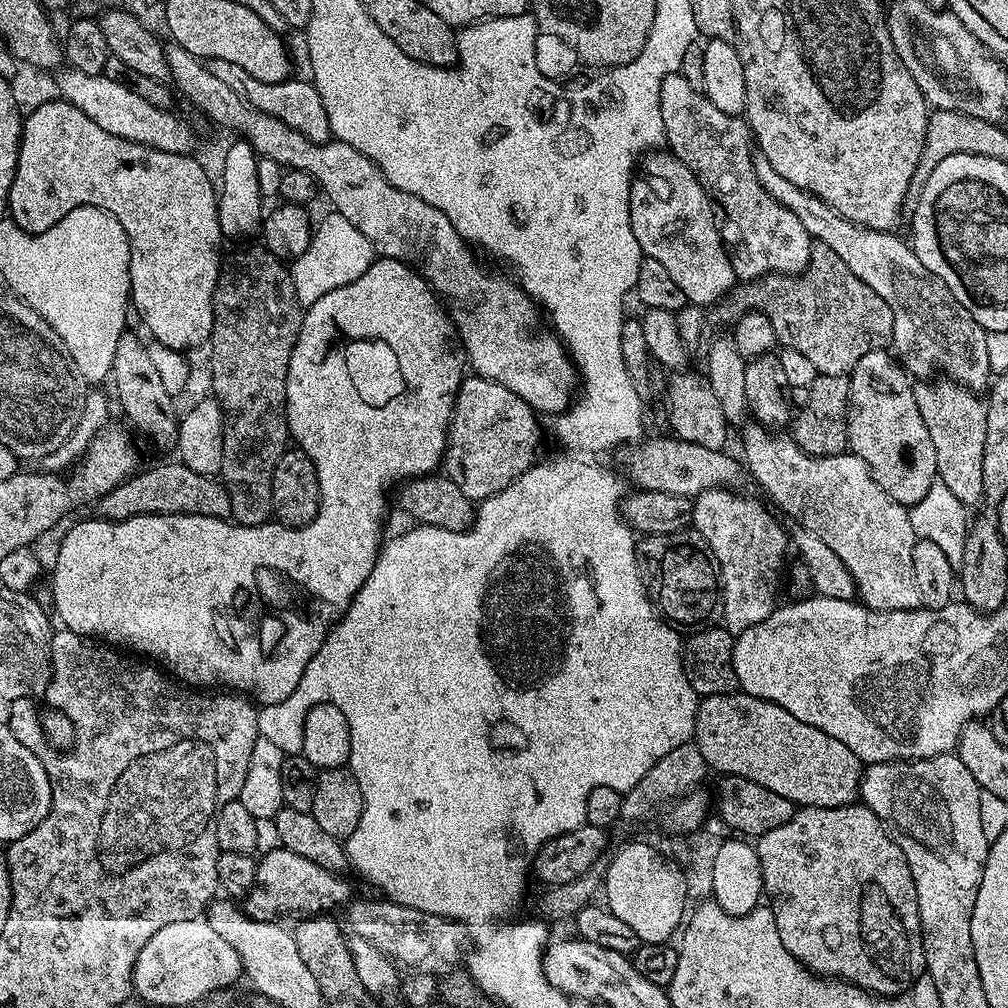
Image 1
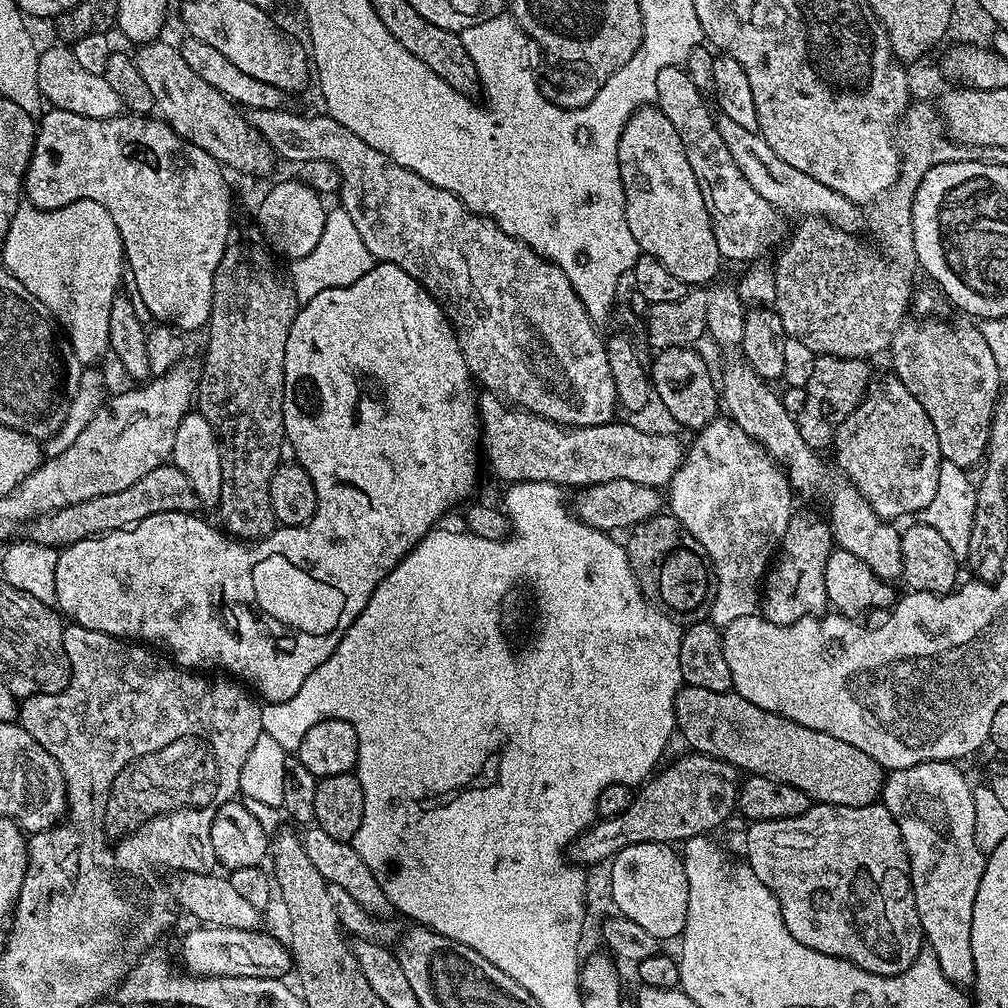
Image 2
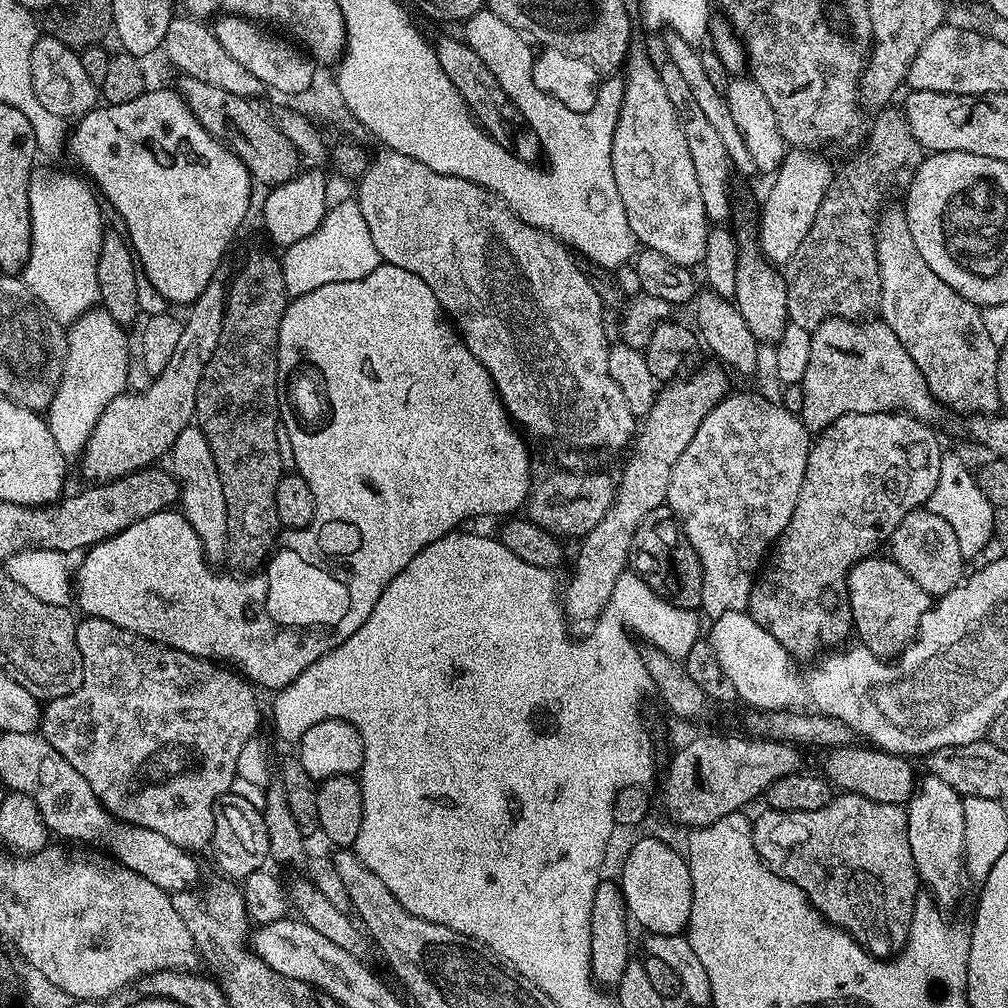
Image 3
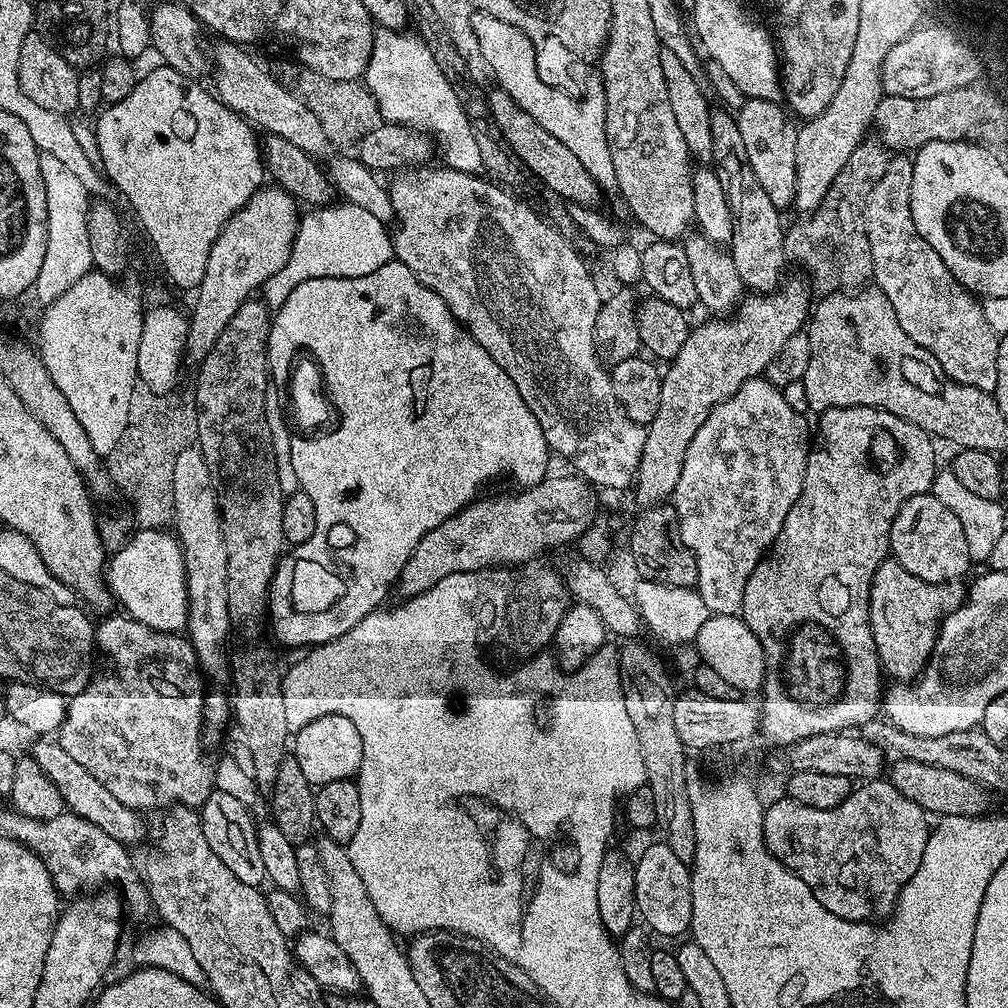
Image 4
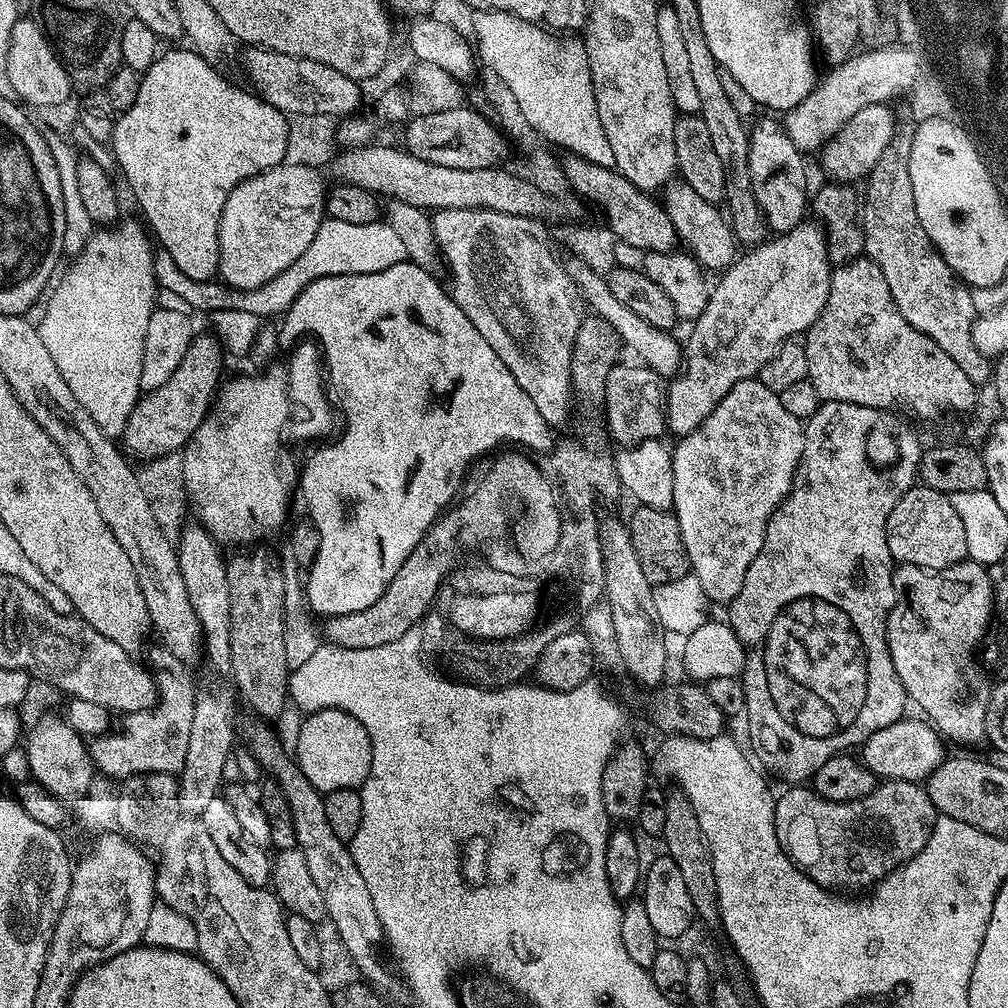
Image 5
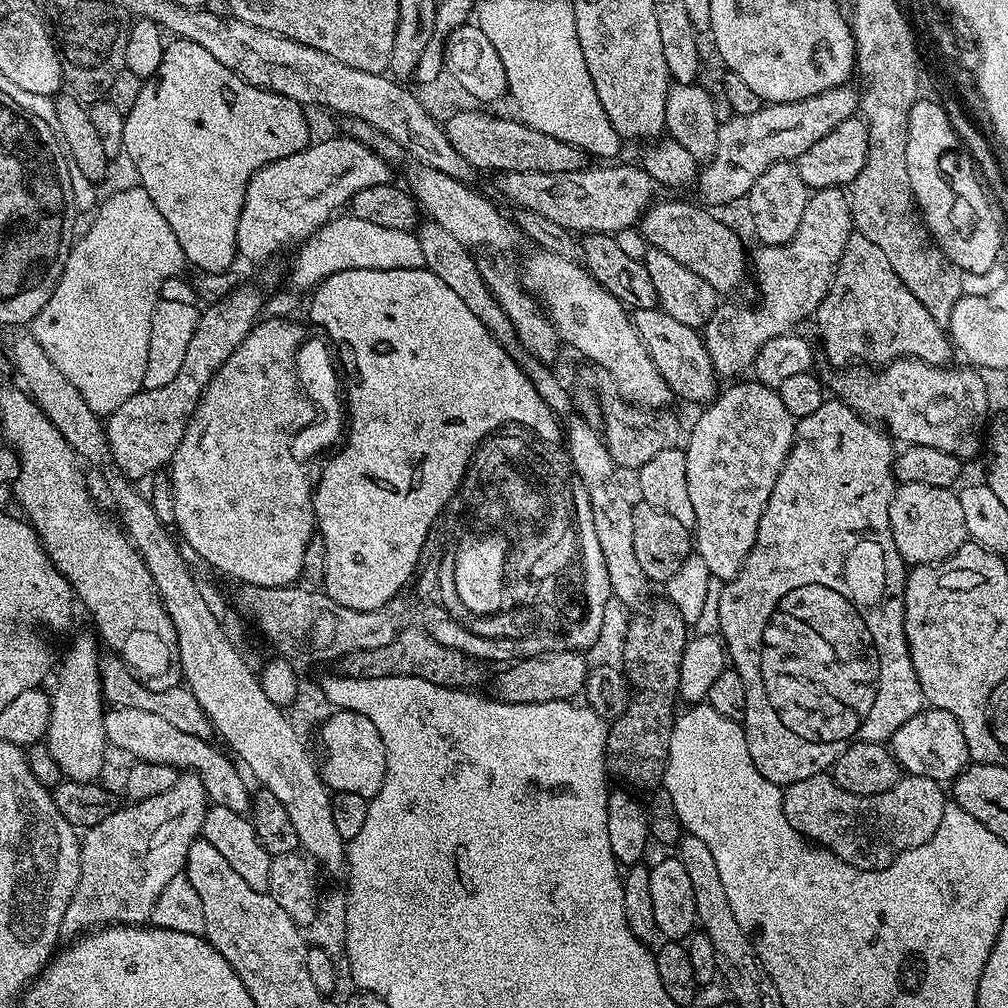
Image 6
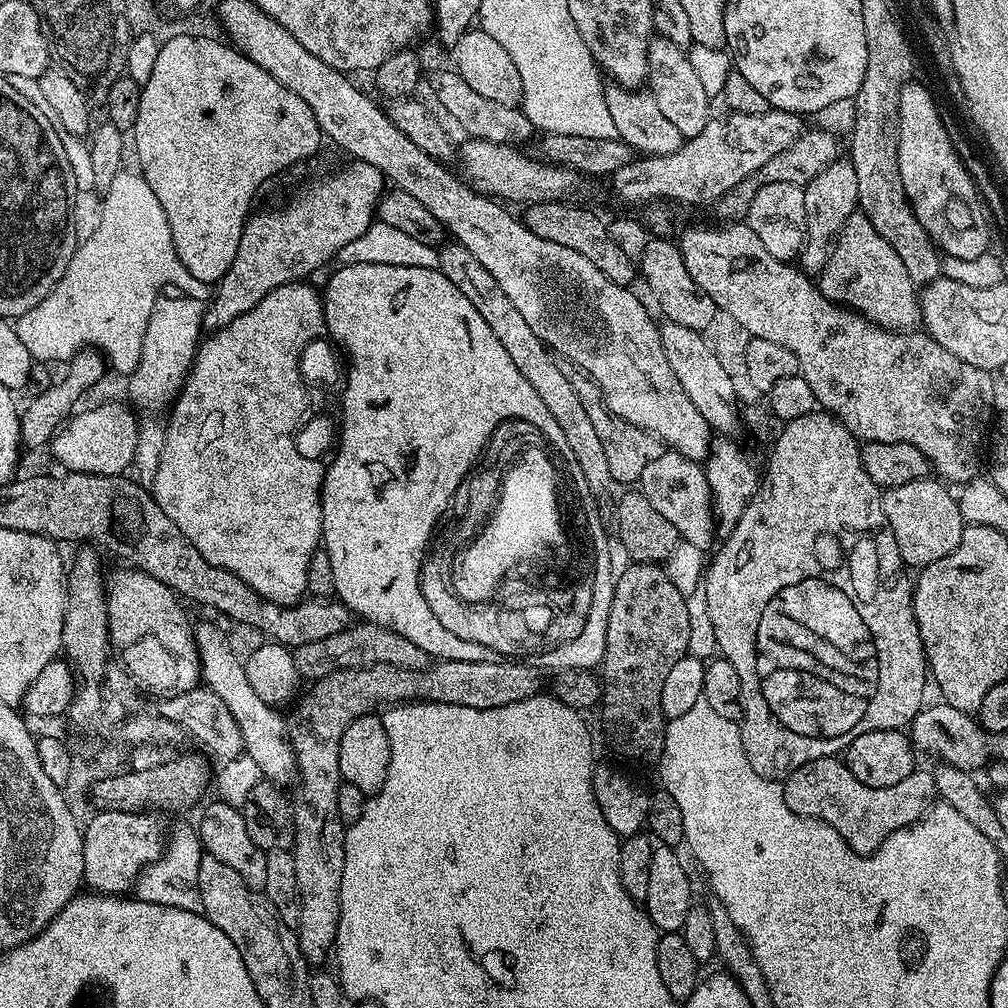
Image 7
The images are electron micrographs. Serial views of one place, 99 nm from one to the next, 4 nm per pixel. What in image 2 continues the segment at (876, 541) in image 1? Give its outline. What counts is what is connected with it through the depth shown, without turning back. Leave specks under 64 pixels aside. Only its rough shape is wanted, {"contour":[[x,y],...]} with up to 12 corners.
{"contour":[[748,364],[723,411],[779,461],[793,493],[824,496],[836,548],[904,575],[901,529],[820,461],[781,393]]}

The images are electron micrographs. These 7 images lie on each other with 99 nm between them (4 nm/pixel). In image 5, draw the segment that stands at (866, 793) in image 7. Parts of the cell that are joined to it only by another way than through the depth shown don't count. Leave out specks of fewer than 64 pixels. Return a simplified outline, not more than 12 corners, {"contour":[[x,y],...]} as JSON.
{"contour":[[927,787],[775,797],[784,853],[825,890],[871,889],[926,846]]}

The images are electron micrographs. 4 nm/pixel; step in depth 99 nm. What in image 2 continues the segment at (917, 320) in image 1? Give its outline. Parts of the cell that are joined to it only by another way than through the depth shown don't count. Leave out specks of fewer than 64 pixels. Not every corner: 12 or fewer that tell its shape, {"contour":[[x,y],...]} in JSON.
{"contour":[[716,116],[718,134],[777,210],[859,233],[861,205],[782,162],[759,131]]}

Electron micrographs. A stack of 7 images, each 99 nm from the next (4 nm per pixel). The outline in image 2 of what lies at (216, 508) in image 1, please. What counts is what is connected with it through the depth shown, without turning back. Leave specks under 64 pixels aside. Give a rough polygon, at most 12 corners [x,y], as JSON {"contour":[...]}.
{"contour":[[169,462],[134,486],[29,520],[27,539],[63,550],[201,502]]}

